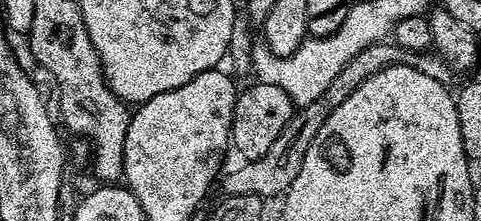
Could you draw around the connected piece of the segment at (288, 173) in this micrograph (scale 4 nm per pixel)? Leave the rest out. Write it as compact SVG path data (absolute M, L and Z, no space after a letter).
M389 40L376 42L363 48L363 52L359 52L359 56L351 56L351 60L347 60L347 64L340 70L339 76L335 76L335 80L331 80L327 92L323 92L323 96L319 96L319 100L300 107L291 116L291 120L287 124L287 128L283 128L279 140L275 140L275 144L271 144L271 148L267 148L267 152L262 158L242 161L240 163L242 166L235 167L226 178L224 175L220 179L219 186L225 189L224 193L235 196L259 196L263 200L270 200L269 198L275 197L276 194L277 197L284 195L285 191L289 189L291 180L295 180L295 176L299 176L303 156L307 156L307 148L311 148L311 140L315 136L315 132L319 132L319 128L323 128L327 116L331 116L335 107L343 104L343 100L347 100L347 96L351 96L351 92L355 92L355 88L359 84L363 84L363 80L367 80L375 72L388 66L410 66L423 72L423 76L431 76L431 80L439 80L444 83L448 83L449 77L451 77L451 71L448 64L445 63L445 59L433 52L404 50L402 46Z

